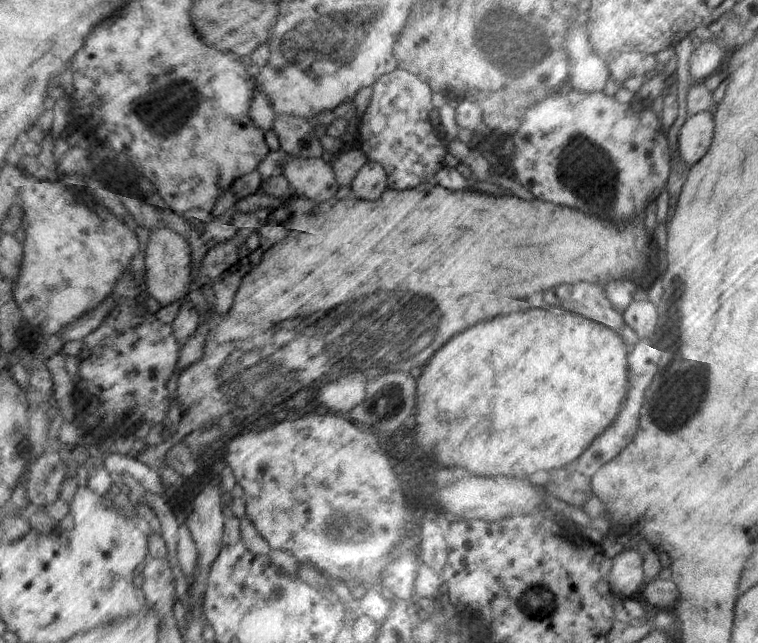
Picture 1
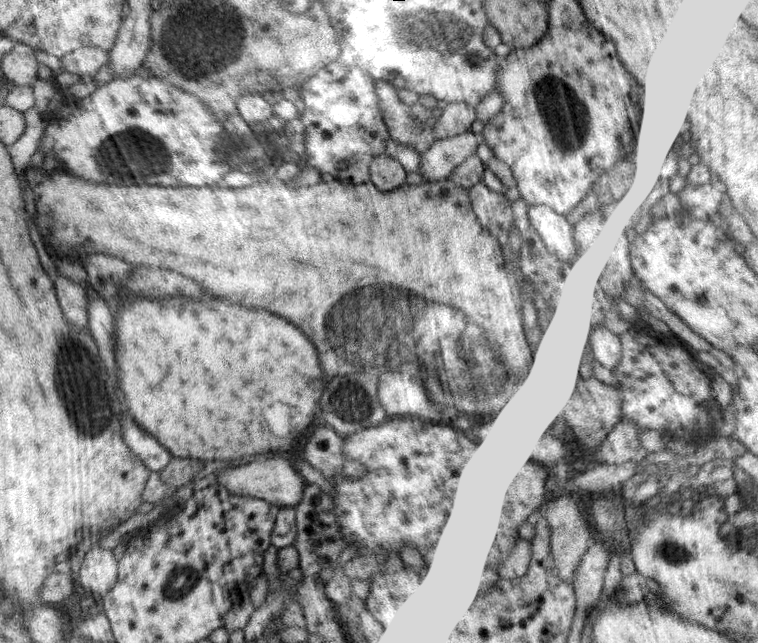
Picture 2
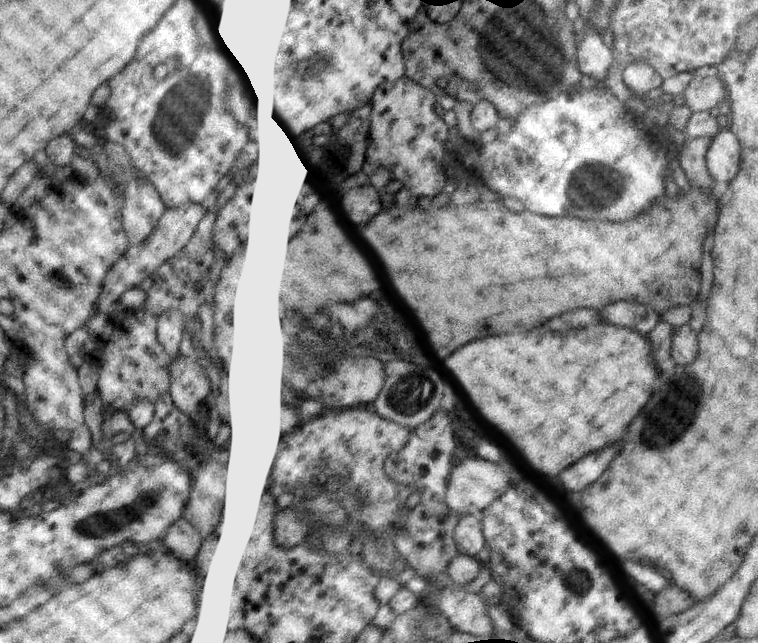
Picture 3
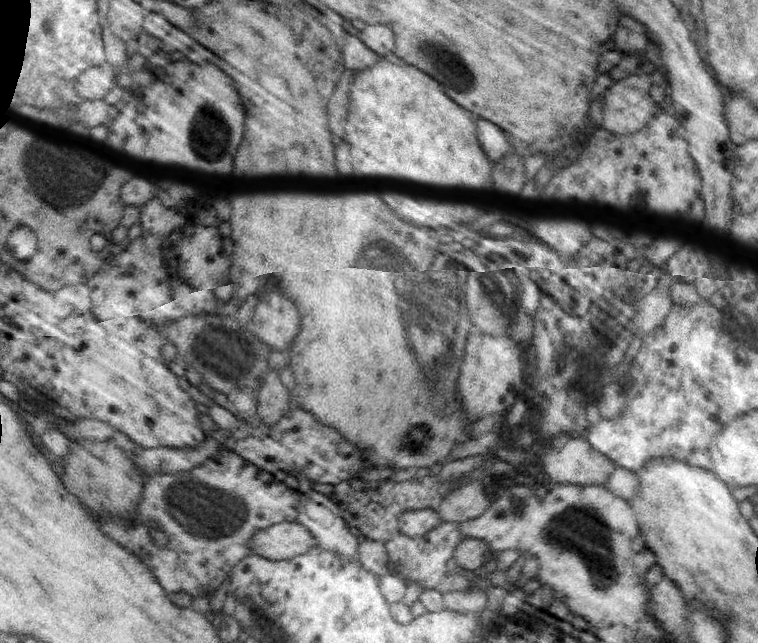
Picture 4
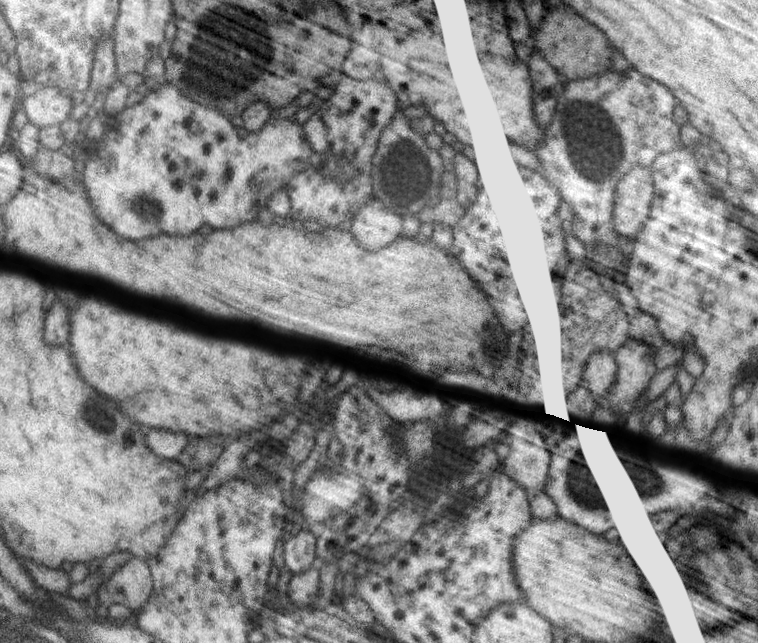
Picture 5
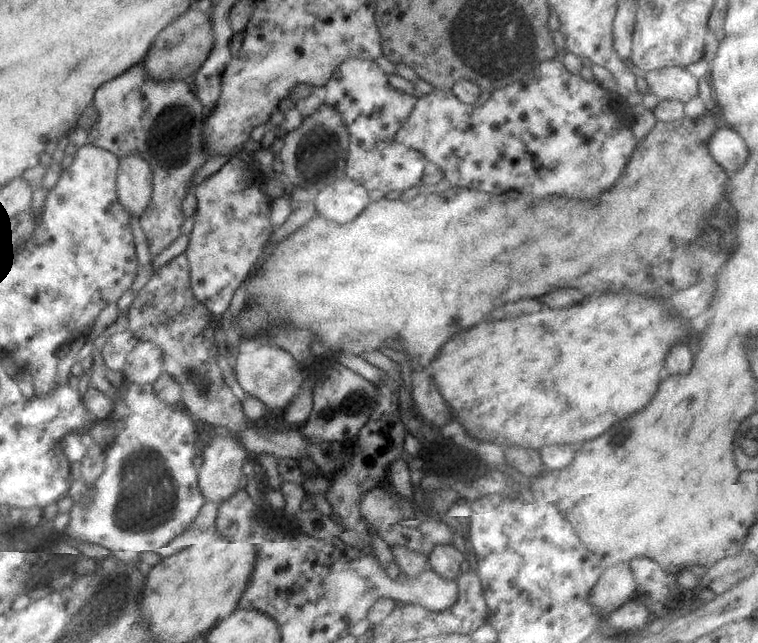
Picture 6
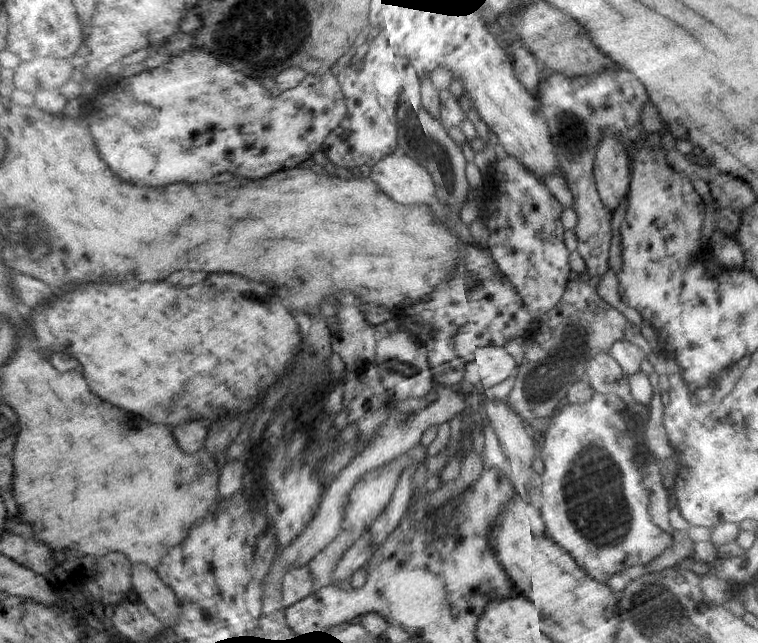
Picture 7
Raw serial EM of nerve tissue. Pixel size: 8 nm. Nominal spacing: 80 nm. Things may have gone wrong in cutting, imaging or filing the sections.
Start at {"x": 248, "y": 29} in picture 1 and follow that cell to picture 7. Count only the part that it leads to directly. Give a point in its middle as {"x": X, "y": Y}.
{"x": 556, "y": 43}

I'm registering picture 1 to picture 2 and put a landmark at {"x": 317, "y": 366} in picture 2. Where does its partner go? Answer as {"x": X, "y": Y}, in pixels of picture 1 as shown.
{"x": 436, "y": 365}

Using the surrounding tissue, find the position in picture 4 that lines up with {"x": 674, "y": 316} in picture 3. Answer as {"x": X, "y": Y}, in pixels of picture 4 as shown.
{"x": 345, "y": 50}

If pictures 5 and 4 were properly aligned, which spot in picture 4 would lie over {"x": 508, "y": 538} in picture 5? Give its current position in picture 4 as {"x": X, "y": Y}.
{"x": 643, "y": 442}

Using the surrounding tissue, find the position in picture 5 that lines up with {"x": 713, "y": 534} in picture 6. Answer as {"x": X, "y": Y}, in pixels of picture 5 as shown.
{"x": 42, "y": 531}

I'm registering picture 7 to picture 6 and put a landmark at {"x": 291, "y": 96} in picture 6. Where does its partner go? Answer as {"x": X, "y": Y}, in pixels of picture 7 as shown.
{"x": 447, "y": 91}

